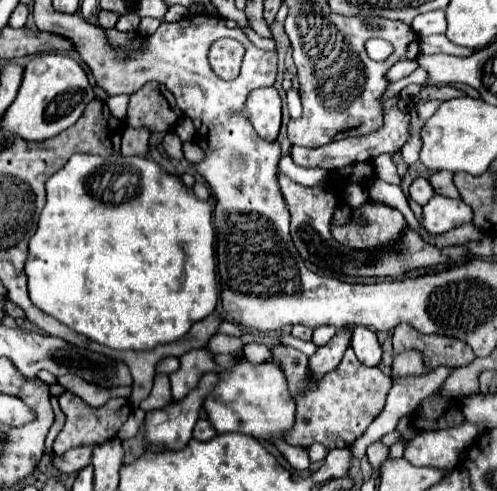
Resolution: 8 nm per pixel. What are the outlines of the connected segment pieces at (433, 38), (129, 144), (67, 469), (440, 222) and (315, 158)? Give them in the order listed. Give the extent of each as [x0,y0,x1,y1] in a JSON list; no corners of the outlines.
[[420,35,474,57],[122,127,150,155],[52,445,96,473],[424,195,474,233],[292,107,410,171]]

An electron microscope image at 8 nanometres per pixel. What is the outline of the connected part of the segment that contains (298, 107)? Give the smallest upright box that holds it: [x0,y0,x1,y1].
[288,89,302,119]

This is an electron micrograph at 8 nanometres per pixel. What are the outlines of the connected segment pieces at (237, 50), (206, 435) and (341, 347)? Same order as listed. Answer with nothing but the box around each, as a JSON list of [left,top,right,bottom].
[[210,39,245,79],[194,419,218,441],[310,325,354,379]]

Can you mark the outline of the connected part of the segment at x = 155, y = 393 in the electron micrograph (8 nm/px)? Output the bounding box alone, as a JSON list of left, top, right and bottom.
[139,373,172,411]

